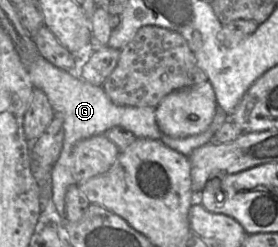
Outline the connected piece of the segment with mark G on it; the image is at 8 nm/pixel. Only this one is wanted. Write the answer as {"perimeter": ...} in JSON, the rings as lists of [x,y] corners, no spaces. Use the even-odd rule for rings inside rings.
{"perimeter":[[[35,52],[33,60],[26,64],[22,61],[29,78],[35,88],[42,90],[54,113],[61,114],[63,117],[64,139],[58,159],[51,169],[52,177],[52,202],[56,212],[61,218],[65,216],[65,196],[68,188],[76,184],[72,168],[72,150],[74,145],[85,138],[94,135],[104,134],[109,128],[121,126],[131,131],[136,138],[148,138],[159,140],[169,148],[189,157],[194,149],[213,141],[215,132],[221,125],[228,120],[228,115],[217,104],[216,112],[210,126],[203,133],[174,138],[164,134],[158,127],[155,118],[154,107],[131,107],[114,104],[102,86],[93,85],[81,79],[77,73],[70,73],[60,69],[47,61],[39,52]]]}

